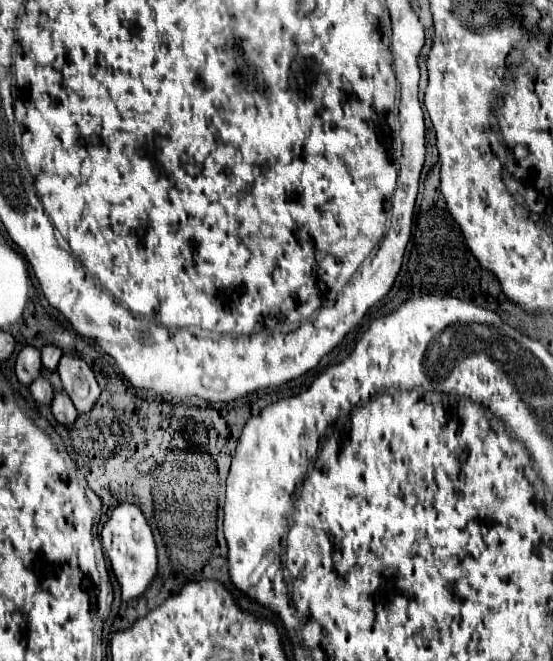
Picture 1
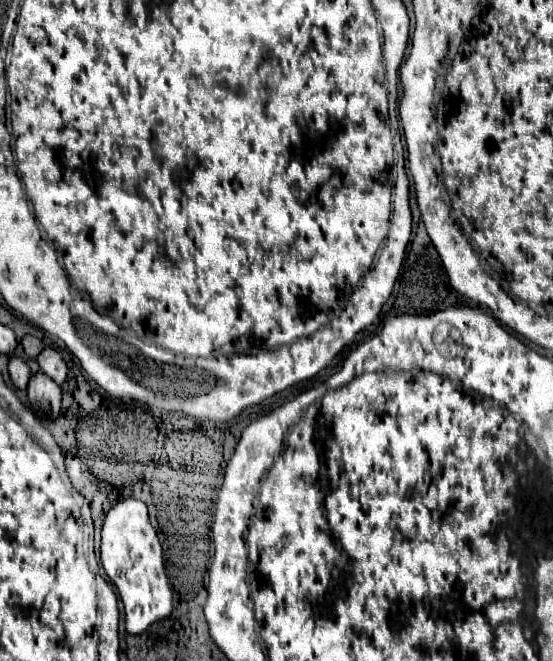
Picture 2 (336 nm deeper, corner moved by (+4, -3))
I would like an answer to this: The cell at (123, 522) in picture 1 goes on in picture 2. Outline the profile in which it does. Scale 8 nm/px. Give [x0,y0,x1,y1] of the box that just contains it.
[101,498,173,634]

